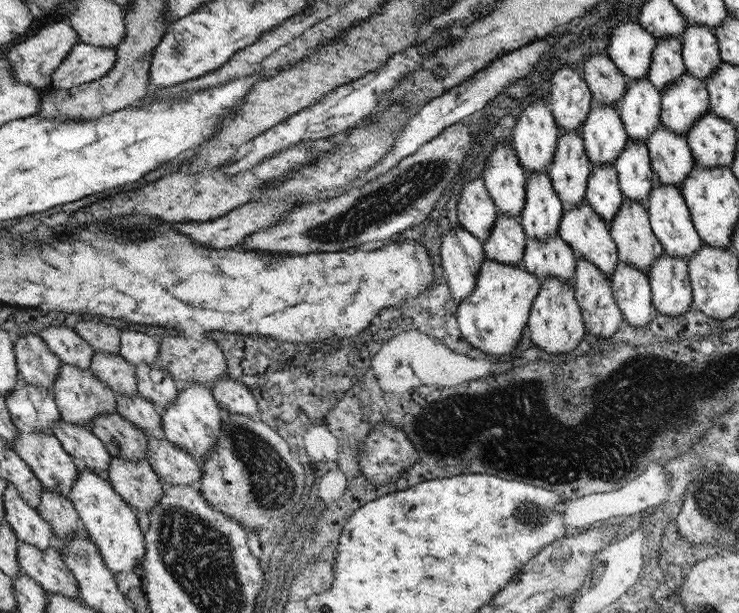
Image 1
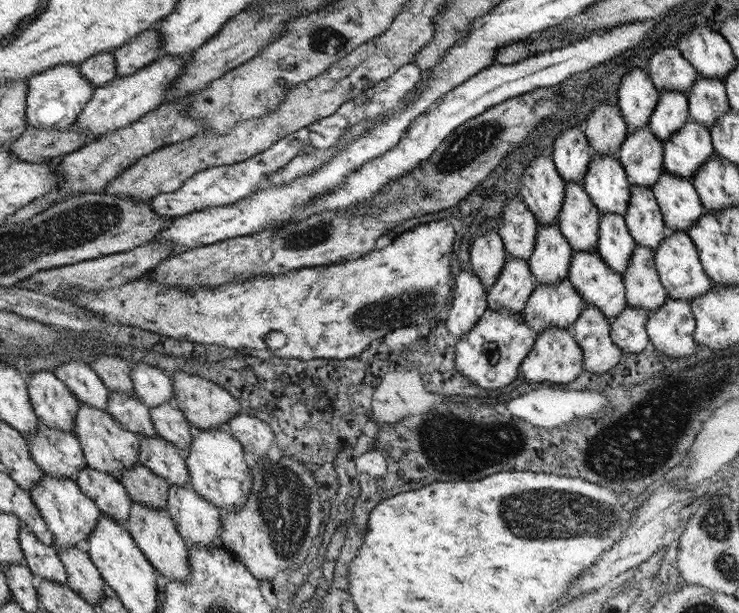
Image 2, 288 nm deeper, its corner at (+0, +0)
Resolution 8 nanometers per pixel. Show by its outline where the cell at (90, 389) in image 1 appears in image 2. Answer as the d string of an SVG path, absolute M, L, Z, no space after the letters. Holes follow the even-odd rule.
M79 402L79 414L75 418L73 434L79 438L87 466L97 472L107 472L107 474L119 478L127 468L131 468L133 464L139 462L139 446L141 446L139 436L129 432L117 420L113 420L105 410L97 410L93 406Z

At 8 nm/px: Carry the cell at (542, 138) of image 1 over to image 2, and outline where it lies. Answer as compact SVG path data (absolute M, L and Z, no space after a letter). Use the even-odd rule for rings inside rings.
M539 152L539 156L529 162L529 166L523 170L519 178L519 198L523 200L523 204L527 204L527 210L535 214L535 220L539 224L555 224L563 208L563 194L565 194L565 180L557 172L551 154Z

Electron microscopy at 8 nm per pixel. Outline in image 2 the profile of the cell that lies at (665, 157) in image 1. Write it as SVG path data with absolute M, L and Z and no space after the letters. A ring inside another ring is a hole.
M663 170L659 182L651 188L651 192L659 202L659 212L663 214L667 232L687 234L705 214L703 202L689 178L681 178Z

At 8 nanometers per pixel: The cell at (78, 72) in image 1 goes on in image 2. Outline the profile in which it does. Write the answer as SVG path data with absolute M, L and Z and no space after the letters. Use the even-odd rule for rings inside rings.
M55 66L51 70L45 70L43 74L37 74L35 78L29 80L29 90L27 90L27 100L25 100L25 122L27 128L35 128L35 130L57 130L63 132L69 126L73 126L77 122L77 116L83 112L85 104L91 102L91 96L95 94L95 88L91 86L91 82L83 80L83 76L79 76L79 66Z

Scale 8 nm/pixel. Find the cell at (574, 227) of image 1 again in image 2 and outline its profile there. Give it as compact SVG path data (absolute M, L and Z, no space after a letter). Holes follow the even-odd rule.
M573 250L567 280L573 284L573 288L577 290L579 298L583 298L583 302L597 306L603 312L603 316L609 320L609 324L627 308L627 298L625 298L627 292L623 286L623 278L603 262L603 258L597 254L597 250L589 250L589 252Z

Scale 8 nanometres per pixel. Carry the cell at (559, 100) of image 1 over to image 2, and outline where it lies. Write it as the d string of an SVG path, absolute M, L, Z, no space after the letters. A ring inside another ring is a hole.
M575 120L571 122L573 124L563 126L565 130L561 130L559 134L553 132L557 140L551 146L551 158L565 182L583 182L595 150L589 146L583 128L579 128Z

